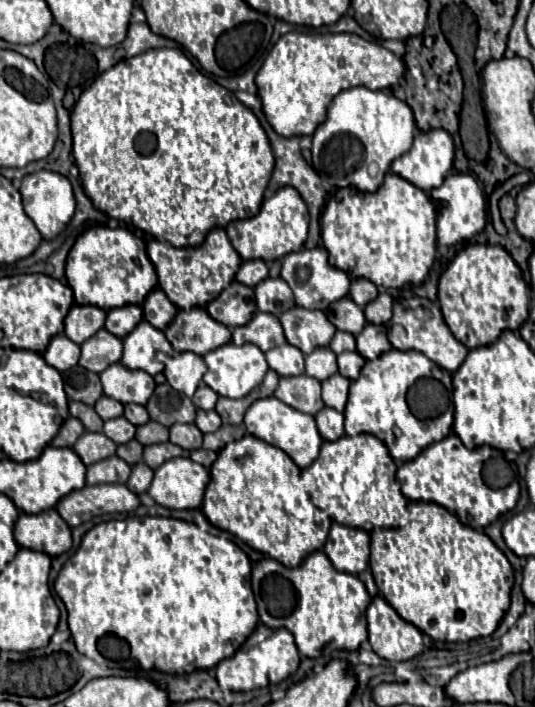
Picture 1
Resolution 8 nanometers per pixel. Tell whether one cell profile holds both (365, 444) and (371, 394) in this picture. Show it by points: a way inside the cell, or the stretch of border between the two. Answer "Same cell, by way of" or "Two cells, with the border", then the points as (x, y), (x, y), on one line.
Two cells, with the border (345, 435), (372, 434), (376, 436), (385, 444), (389, 454), (399, 464)

